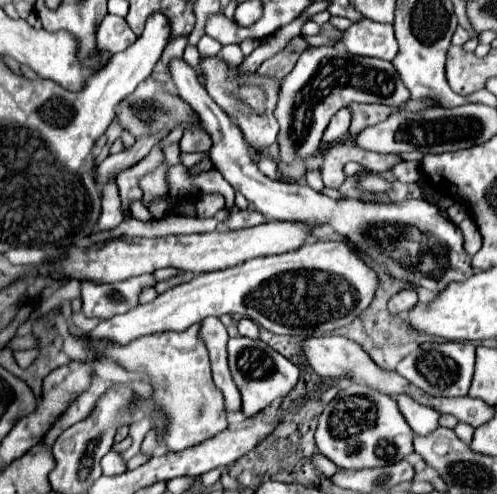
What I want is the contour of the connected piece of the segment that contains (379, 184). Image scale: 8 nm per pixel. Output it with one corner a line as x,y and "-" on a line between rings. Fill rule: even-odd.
362,174
358,180
358,186
366,192
384,192
390,188
390,182
386,182
382,176
374,176
374,174

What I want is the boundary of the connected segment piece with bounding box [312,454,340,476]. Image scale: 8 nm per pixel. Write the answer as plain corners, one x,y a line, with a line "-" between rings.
314,454
314,456
312,456
312,462
314,462
314,466
316,466
318,470
322,470
326,476
334,476
334,474
340,470
340,468
334,466
328,458
324,458
322,454

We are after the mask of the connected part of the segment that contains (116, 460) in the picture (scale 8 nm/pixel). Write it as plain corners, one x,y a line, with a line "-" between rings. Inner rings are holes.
110,450
104,458
102,458
102,474
104,476
118,476
126,472
126,462
122,458
122,454

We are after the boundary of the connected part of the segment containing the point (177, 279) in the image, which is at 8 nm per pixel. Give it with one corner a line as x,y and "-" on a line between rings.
188,272
188,274
184,274
184,276
174,276
174,278
170,278
170,280
164,280
164,282
158,282
156,284
156,290
158,290
158,294
162,294
162,292
166,292
166,290
170,290
170,288
174,288
174,286
178,286
178,284
184,284
186,280
190,280
192,278
192,274

